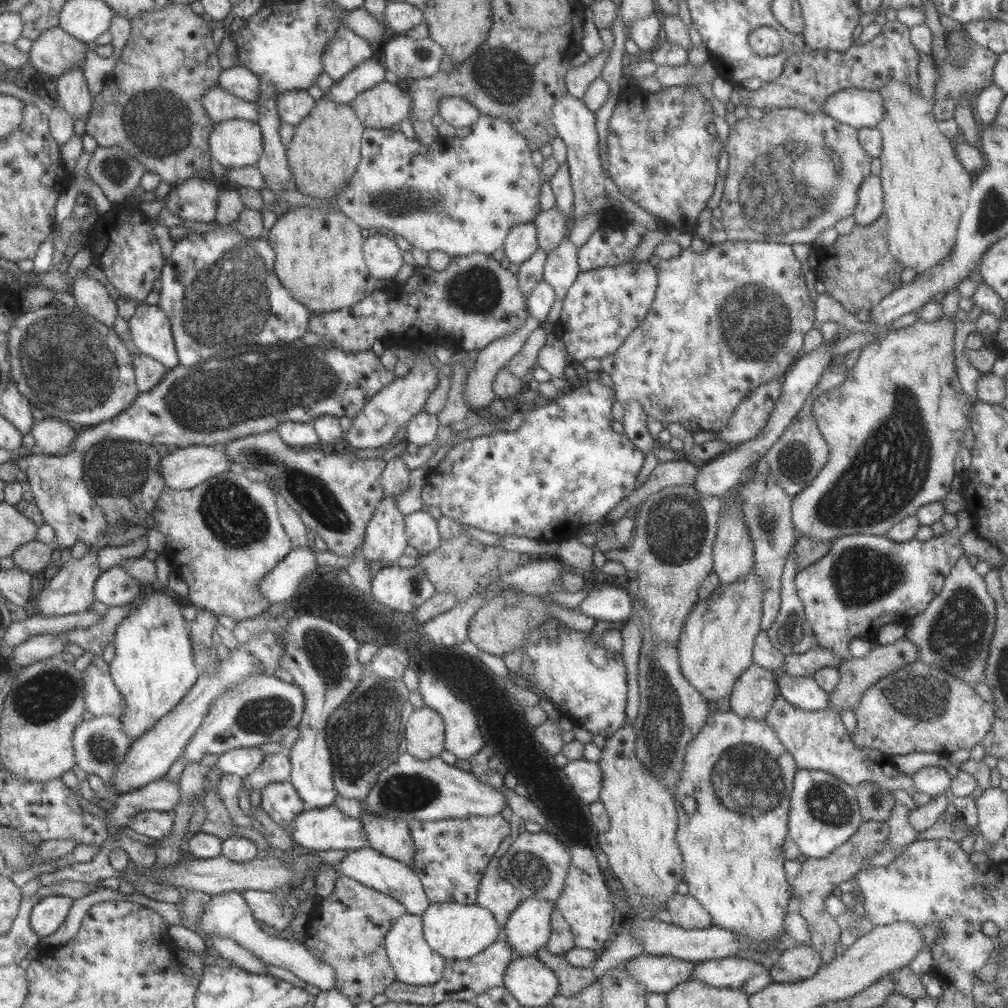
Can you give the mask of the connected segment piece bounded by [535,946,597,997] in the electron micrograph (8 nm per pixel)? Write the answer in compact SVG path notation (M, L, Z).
M546 946L539 948L535 956L556 973L559 980L559 994L562 996L577 995L583 988L597 980L592 968L572 966L565 955L552 954Z

